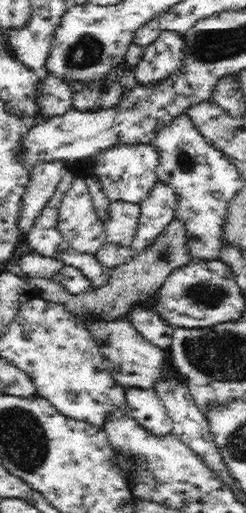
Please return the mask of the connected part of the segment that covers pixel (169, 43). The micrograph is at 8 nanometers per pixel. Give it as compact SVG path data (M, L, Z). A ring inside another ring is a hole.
M171 29L160 30L156 41L144 48L144 57L135 68L138 82L160 81L180 67L184 38Z

